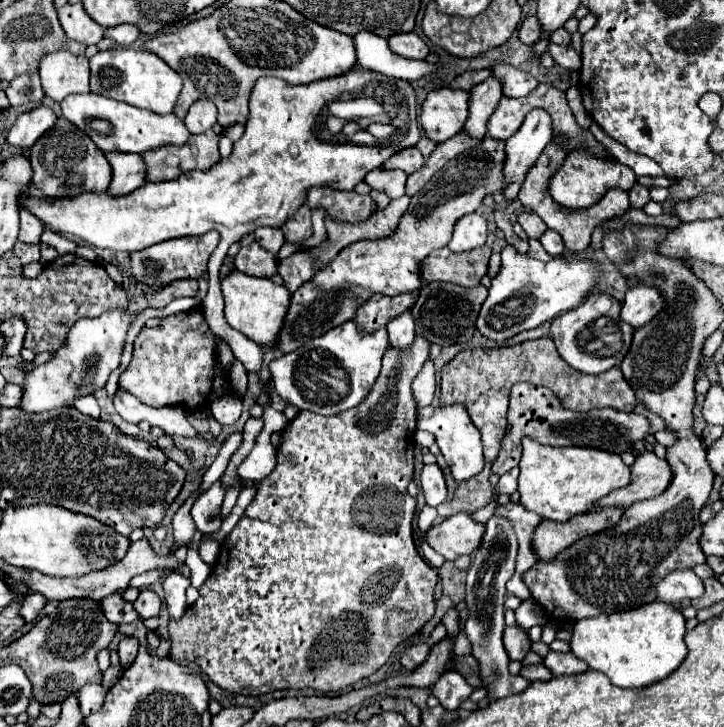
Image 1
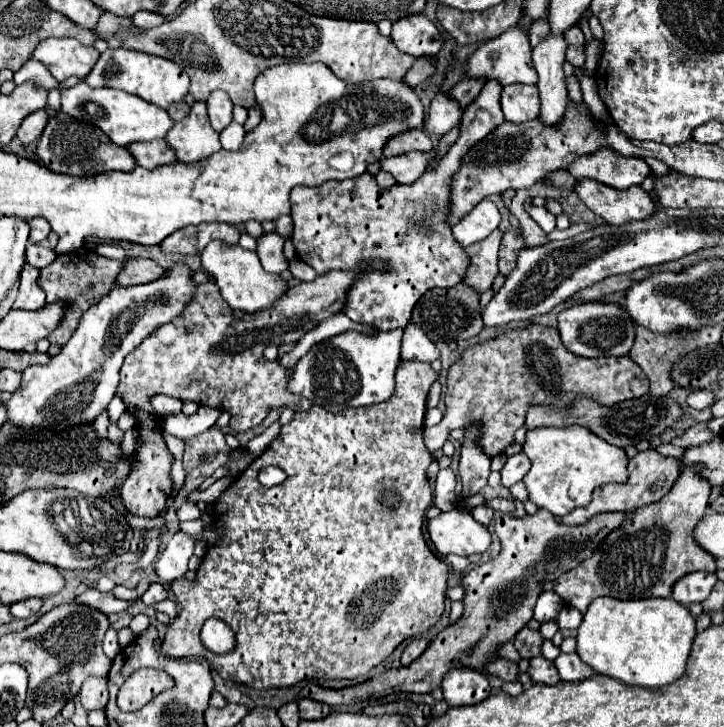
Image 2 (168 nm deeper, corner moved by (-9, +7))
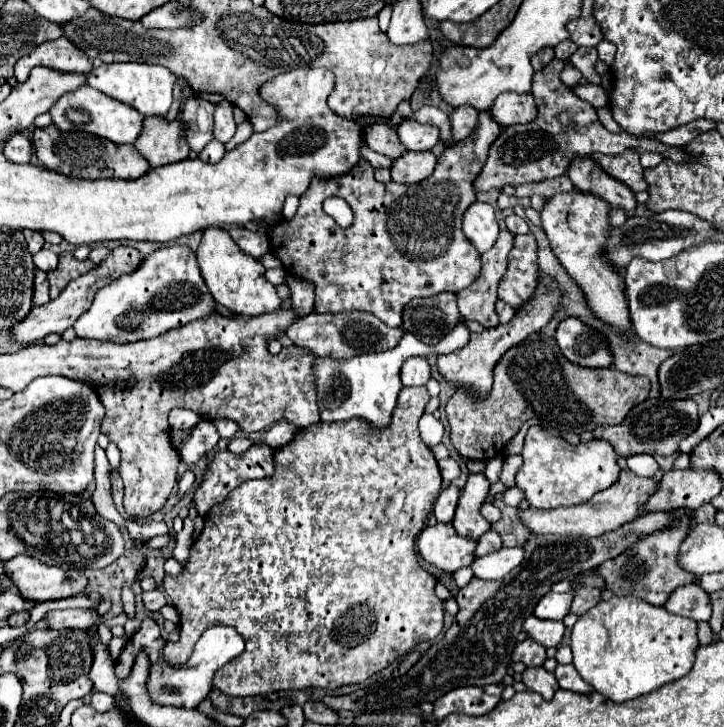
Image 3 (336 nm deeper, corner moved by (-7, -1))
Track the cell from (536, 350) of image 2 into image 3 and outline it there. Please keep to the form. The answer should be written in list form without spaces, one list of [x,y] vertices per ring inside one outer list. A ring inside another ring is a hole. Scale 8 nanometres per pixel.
[[[533,333],[525,341],[513,345],[495,365],[493,377],[493,387],[485,399],[471,397],[469,389],[465,391],[463,387],[459,387],[445,405],[445,413],[451,425],[451,443],[461,455],[465,455],[471,461],[489,461],[501,455],[501,449],[507,445],[507,441],[529,419],[539,419],[541,423],[565,433],[593,431],[597,425],[617,425],[625,419],[629,409],[645,401],[651,391],[651,381],[647,377],[633,377],[613,367],[591,369],[571,363],[561,355],[555,339],[545,333]]]

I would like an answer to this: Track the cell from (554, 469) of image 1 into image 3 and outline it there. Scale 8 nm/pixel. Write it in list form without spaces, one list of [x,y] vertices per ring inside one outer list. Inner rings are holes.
[[[539,425],[529,427],[523,447],[523,465],[517,471],[517,487],[525,491],[529,507],[553,509],[581,505],[589,501],[597,491],[603,491],[617,483],[619,465],[617,455],[609,441],[591,439],[579,445],[571,445],[565,439],[547,433]]]

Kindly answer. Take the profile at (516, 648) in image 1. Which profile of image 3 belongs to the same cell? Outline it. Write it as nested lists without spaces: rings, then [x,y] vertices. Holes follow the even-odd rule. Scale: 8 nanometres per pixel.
[[[531,637],[521,641],[513,651],[513,661],[521,661],[527,667],[539,667],[539,665],[543,665],[545,659],[547,659],[545,647],[541,643],[537,643],[535,639],[531,639]]]

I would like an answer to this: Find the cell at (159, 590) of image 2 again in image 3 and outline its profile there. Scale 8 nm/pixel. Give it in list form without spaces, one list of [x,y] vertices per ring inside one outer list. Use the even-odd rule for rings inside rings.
[[[153,589],[153,591],[143,593],[143,605],[145,605],[149,611],[159,611],[163,605],[167,605],[163,591]]]

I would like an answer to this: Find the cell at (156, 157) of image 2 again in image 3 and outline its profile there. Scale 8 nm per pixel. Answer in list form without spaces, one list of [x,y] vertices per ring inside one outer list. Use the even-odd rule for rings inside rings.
[[[147,117],[145,129],[135,143],[135,149],[147,159],[151,167],[163,167],[187,159],[189,145],[183,137],[179,121],[167,123],[161,117]]]

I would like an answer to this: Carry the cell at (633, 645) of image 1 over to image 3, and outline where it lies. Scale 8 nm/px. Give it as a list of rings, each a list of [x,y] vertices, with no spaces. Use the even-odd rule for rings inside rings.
[[[611,597],[609,601],[599,601],[591,607],[573,627],[571,633],[571,649],[573,649],[573,665],[577,673],[593,685],[593,689],[615,703],[625,703],[647,695],[655,689],[661,689],[667,683],[673,683],[685,677],[695,661],[697,649],[697,623],[685,617],[671,615],[665,607],[655,607],[637,597]]]

